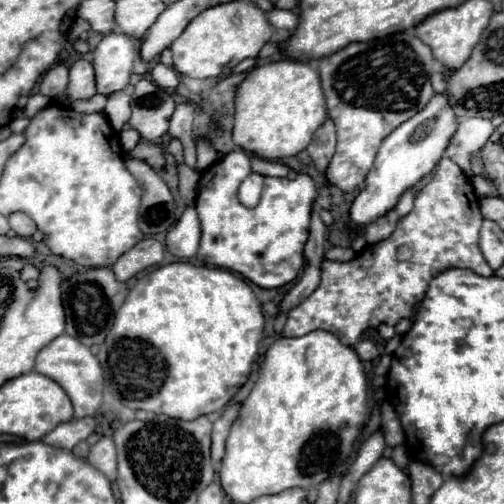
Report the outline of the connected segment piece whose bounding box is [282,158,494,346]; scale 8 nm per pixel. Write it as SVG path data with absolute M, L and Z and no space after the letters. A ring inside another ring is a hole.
M446 158L446 164L440 164L432 176L432 180L418 192L414 200L414 210L406 214L390 238L366 248L350 262L332 262L322 264L322 282L320 286L300 302L296 308L288 312L286 326L282 336L304 336L312 330L326 330L338 336L338 340L346 346L354 346L362 332L368 328L376 328L378 324L394 326L402 318L410 318L414 308L420 304L428 290L428 282L442 270L448 268L470 268L480 276L492 276L492 268L488 268L480 248L478 248L478 230L482 224L480 204L474 194L474 188L468 176L460 170L456 162Z

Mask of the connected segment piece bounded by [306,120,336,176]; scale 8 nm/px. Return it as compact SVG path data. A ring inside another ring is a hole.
M326 120L324 126L320 126L314 132L314 138L310 142L310 146L306 148L316 170L326 176L326 168L334 156L334 148L336 148L336 132L334 132L334 122Z

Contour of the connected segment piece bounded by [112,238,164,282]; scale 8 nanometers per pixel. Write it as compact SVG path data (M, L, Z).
M144 238L124 256L120 256L118 262L112 266L112 270L114 270L116 280L126 282L128 278L136 276L138 272L146 270L148 266L160 264L162 258L164 258L164 246L154 238Z

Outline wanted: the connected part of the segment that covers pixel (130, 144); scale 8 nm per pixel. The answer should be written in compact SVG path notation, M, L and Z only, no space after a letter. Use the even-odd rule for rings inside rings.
M122 130L118 136L120 136L120 144L122 144L124 152L132 150L136 146L136 142L140 140L140 134L136 130Z

